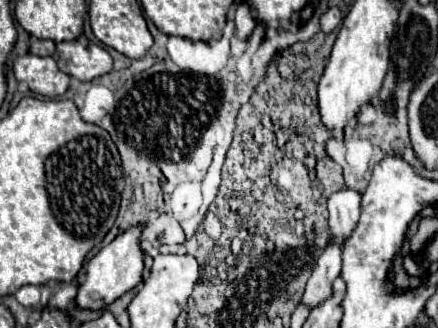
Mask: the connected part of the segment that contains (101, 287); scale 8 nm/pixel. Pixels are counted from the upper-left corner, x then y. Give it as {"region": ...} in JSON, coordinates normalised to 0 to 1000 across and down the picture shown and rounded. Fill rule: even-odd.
{"region":[[[297,695],[269,726],[260,726],[247,750],[237,750],[205,799],[196,817],[196,860],[183,866],[174,927],[178,939],[192,945],[237,945],[247,939],[265,909],[274,909],[283,890],[301,884],[320,854],[324,854],[324,817],[329,817],[329,787],[324,762],[315,750],[315,713],[324,695]]]}

